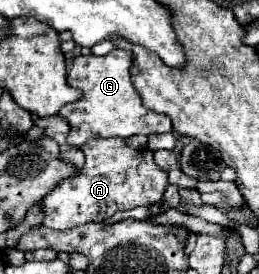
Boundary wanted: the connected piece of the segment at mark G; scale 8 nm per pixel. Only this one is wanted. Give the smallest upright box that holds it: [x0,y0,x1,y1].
[58,48,174,146]

